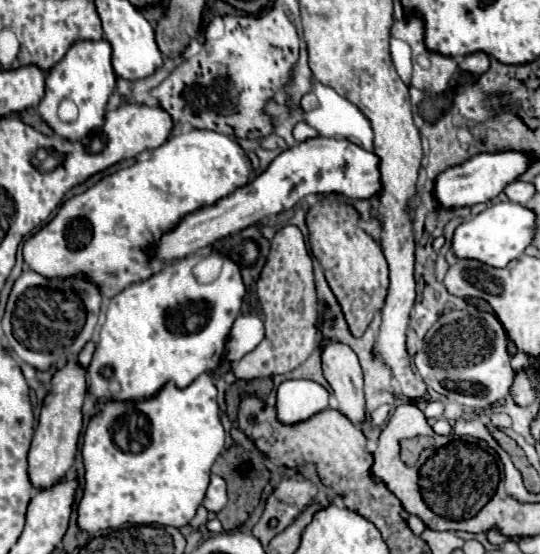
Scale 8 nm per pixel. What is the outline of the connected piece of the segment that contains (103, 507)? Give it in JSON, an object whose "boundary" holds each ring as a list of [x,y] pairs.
{"boundary":[[[208,373],[200,375],[190,387],[186,389],[178,389],[172,383],[168,383],[154,399],[148,401],[110,401],[100,405],[100,413],[96,417],[90,419],[86,433],[84,433],[84,449],[82,449],[82,457],[84,457],[84,467],[86,467],[86,487],[84,487],[84,495],[82,501],[78,505],[78,527],[82,531],[89,534],[105,530],[117,529],[126,526],[128,523],[132,525],[170,525],[170,527],[184,527],[190,523],[190,519],[196,515],[198,505],[204,499],[204,493],[208,489],[210,483],[210,467],[216,461],[216,457],[222,453],[224,449],[224,427],[220,421],[220,409],[218,409],[218,389],[212,381],[212,377]]]}

